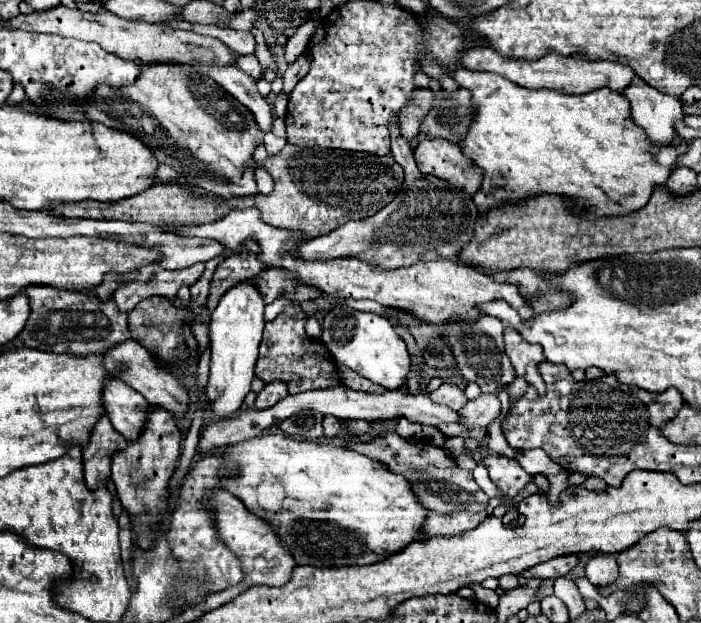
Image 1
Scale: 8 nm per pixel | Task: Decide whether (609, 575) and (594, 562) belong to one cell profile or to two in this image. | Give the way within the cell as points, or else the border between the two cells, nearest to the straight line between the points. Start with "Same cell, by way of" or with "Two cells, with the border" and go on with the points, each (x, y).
Same cell, by way of (607, 571)

